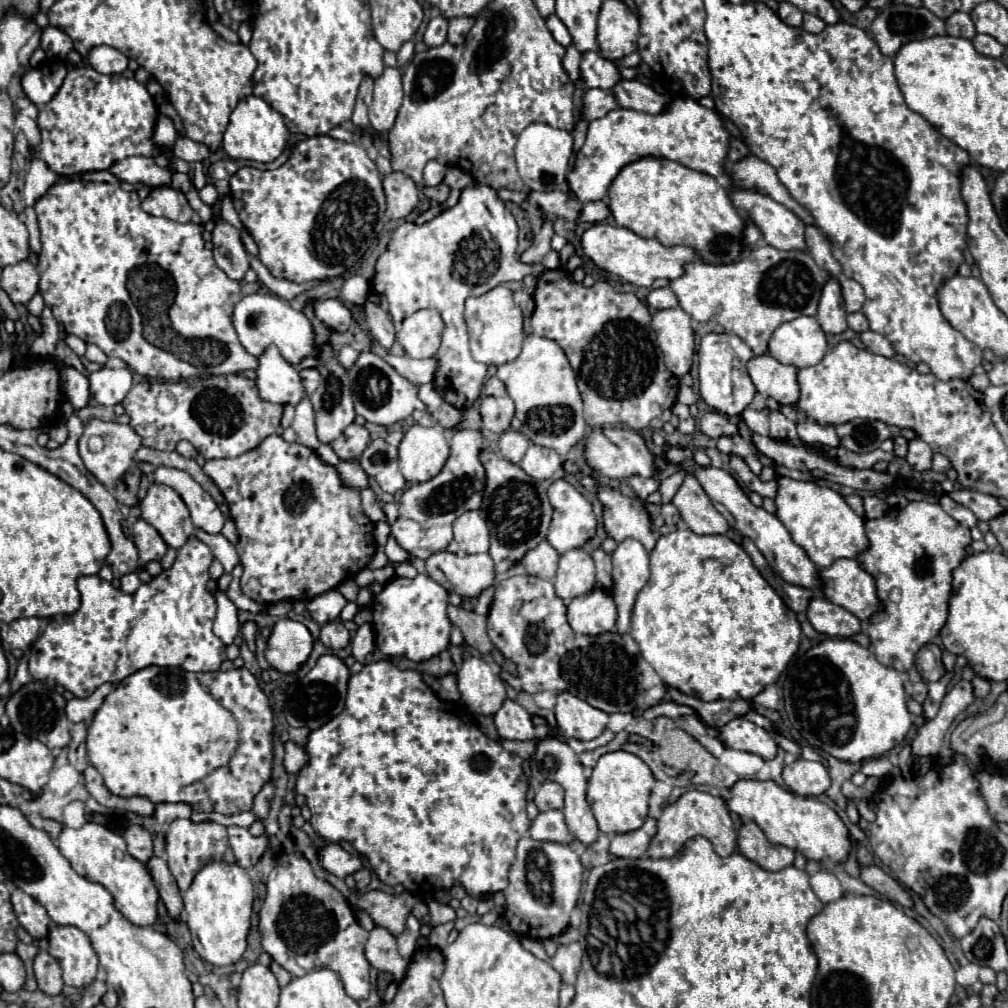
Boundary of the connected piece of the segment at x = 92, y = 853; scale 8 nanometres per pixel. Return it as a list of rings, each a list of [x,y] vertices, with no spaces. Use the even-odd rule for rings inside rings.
[[[87,822],[83,828],[63,828],[61,836],[57,838],[57,846],[61,854],[71,862],[73,870],[81,876],[85,876],[91,882],[97,882],[105,886],[113,900],[115,908],[135,926],[151,926],[157,920],[157,902],[159,902],[159,892],[153,884],[151,874],[147,868],[129,856],[125,840],[121,834],[95,824]]]

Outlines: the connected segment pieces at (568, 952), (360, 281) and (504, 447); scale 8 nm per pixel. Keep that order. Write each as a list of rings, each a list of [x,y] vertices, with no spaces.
[[[577,942],[567,944],[567,946],[559,946],[557,954],[553,958],[549,958],[549,964],[563,976],[565,984],[575,984],[577,972],[581,968],[581,946]]]
[[[351,276],[345,280],[343,288],[341,288],[341,300],[351,302],[351,304],[363,304],[369,296],[371,290],[371,282],[363,276]]]
[[[507,430],[499,438],[499,452],[505,460],[509,460],[513,464],[519,464],[525,450],[529,448],[529,444],[531,444],[531,440],[525,434],[515,432],[515,430]]]

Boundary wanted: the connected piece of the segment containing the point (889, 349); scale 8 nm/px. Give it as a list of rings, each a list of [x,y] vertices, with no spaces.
[[[867,330],[861,334],[861,342],[865,344],[865,348],[873,354],[881,354],[885,358],[893,358],[895,356],[895,350],[893,346],[889,344],[889,340],[885,340],[881,334],[873,332],[873,330]]]

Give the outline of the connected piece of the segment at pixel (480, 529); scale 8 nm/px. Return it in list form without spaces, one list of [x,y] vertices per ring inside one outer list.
[[[471,510],[461,514],[453,522],[455,542],[465,554],[479,554],[489,550],[489,528],[481,518],[479,510]]]

